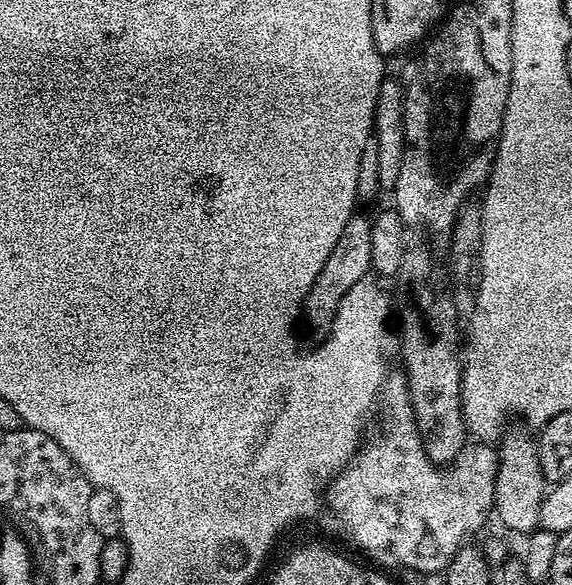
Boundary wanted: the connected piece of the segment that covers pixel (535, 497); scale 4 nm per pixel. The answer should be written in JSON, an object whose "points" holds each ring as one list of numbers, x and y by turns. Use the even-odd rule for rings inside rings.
{"points":[[504,431,498,441,499,469,496,476,493,512,507,528,526,534,539,527,538,510,545,495,543,471,539,465,539,453,534,439,523,432]]}

